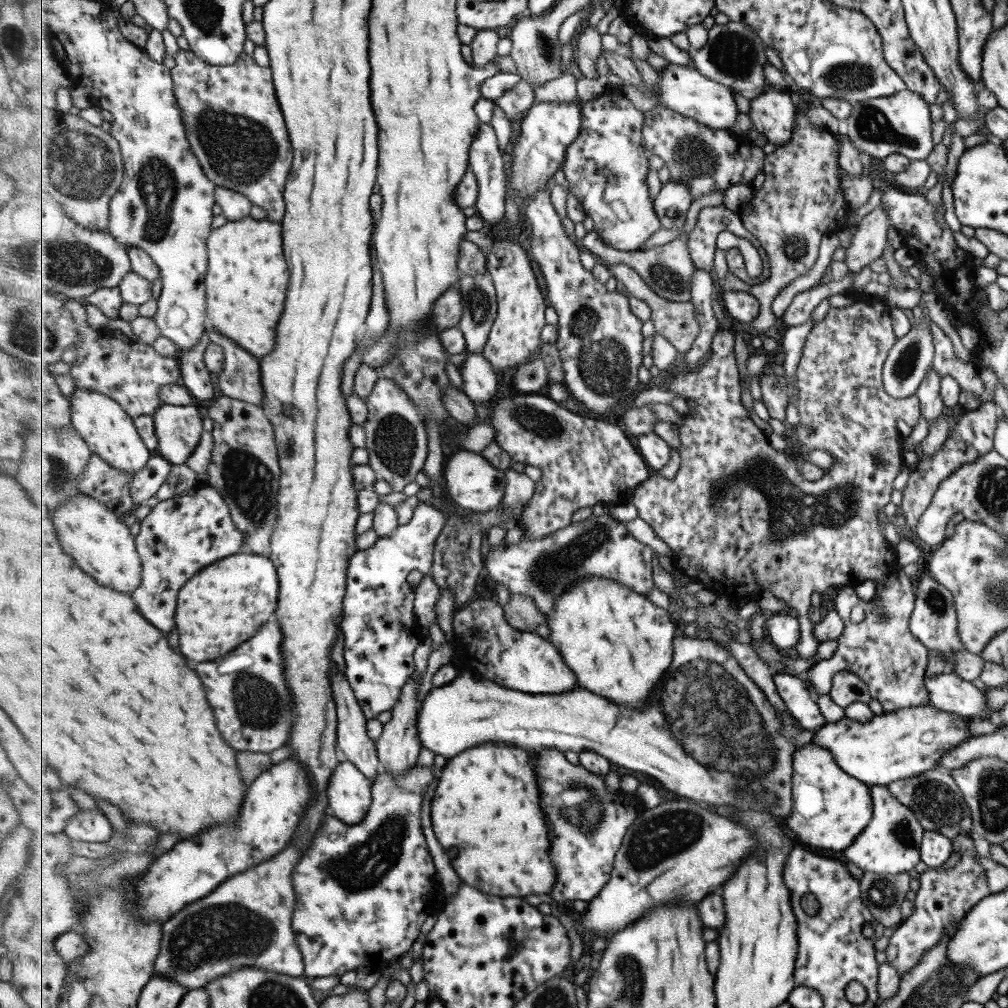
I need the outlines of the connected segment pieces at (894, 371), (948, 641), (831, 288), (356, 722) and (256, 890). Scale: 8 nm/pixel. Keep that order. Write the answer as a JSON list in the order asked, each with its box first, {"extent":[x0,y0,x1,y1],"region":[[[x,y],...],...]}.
[{"extent":[881,314,934,398],"region":[[[923,314],[922,318],[918,322],[914,322],[909,331],[897,339],[888,350],[882,364],[881,380],[883,390],[891,398],[907,398],[914,394],[921,379],[931,369],[934,348],[931,333],[926,326],[928,322],[927,315]]]},{"extent":[908,569,965,654],"region":[[[925,569],[917,576],[913,591],[914,605],[908,620],[910,633],[925,646],[926,650],[943,654],[947,654],[951,650],[965,651],[957,636],[956,616],[951,593],[941,584],[936,583]]]},{"extent":[781,271,853,328],"region":[[[847,271],[841,280],[833,280],[828,284],[819,284],[810,289],[798,290],[796,297],[781,319],[788,328],[803,324],[810,318],[814,308],[829,294],[842,293],[843,290],[850,288],[852,286],[850,278],[853,274]]]},{"extent":[330,662,382,780],"region":[[[334,662],[332,664],[332,671],[330,678],[333,678],[334,699],[337,700],[338,705],[338,742],[337,746],[341,750],[347,760],[357,765],[357,768],[368,776],[369,780],[374,780],[382,771],[381,762],[378,755],[378,748],[376,742],[367,736],[367,717],[363,714],[363,708],[358,701],[354,688],[346,677],[346,673],[341,673],[339,664]]]},{"extent":[155,845,306,990],"region":[[[297,845],[287,846],[272,859],[227,879],[205,899],[163,923],[163,946],[155,963],[155,977],[175,978],[194,990],[247,966],[305,976],[306,963],[294,930],[298,895],[292,873],[301,857]]]}]

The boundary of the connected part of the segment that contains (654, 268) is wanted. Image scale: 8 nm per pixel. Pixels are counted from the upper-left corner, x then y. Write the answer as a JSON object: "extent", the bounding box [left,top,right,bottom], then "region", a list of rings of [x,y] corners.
{"extent":[582,190,726,302],"region":[[[716,190],[712,194],[704,194],[701,198],[693,200],[691,210],[687,212],[687,220],[682,226],[679,236],[672,242],[665,243],[656,247],[645,248],[639,251],[622,251],[618,252],[612,246],[605,244],[596,231],[586,234],[582,238],[584,249],[590,251],[595,257],[603,257],[609,263],[625,263],[631,265],[647,281],[659,296],[666,297],[670,301],[689,302],[691,300],[692,282],[694,272],[697,270],[693,262],[693,255],[690,253],[686,238],[693,231],[697,222],[699,211],[703,207],[721,206],[726,199],[725,190]]]}

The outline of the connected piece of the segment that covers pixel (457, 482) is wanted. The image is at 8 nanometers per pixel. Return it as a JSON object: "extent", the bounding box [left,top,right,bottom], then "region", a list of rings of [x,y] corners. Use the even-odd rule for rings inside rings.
{"extent":[443,450,507,512],"region":[[[458,450],[443,466],[443,480],[451,499],[463,509],[473,512],[487,512],[499,508],[507,494],[507,472],[497,469],[483,457],[483,454]]]}

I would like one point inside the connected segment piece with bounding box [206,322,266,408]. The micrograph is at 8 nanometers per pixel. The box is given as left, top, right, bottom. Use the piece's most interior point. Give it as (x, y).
(241, 379)

